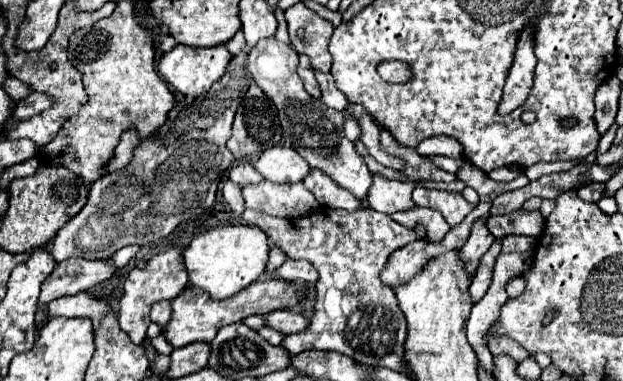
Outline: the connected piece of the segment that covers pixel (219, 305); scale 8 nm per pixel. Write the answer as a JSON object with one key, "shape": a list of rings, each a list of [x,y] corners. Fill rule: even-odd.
{"shape":[[[280,280],[254,282],[254,284],[250,284],[250,288],[244,288],[242,292],[238,292],[238,296],[232,296],[230,300],[210,300],[210,296],[206,296],[206,292],[202,292],[200,288],[188,286],[188,288],[184,288],[184,292],[180,292],[172,300],[174,316],[172,316],[170,324],[166,326],[166,338],[174,348],[182,348],[192,342],[210,342],[210,340],[214,340],[214,336],[218,334],[218,330],[222,326],[242,322],[244,318],[248,318],[252,314],[262,314],[262,316],[270,314],[274,310],[294,306],[300,300],[302,300],[302,292],[298,290],[298,286],[294,286],[290,282],[280,282]]]}

